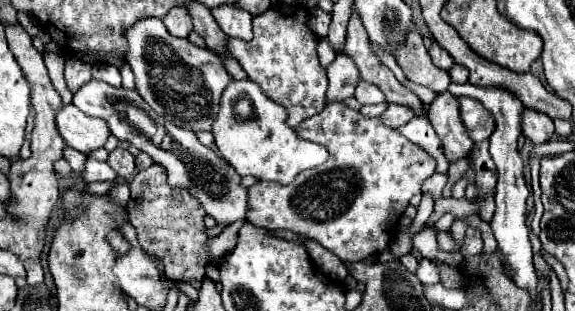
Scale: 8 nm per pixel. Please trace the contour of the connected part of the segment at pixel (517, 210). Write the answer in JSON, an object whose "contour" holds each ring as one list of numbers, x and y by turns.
{"contour":[[451,83,447,89,451,95,455,97,473,97,477,101,481,101,485,105,485,109,489,109,495,117,495,131,489,137,489,153,497,165,499,171,499,179,497,179,497,187,495,187,495,215,491,219,491,229,493,235,499,243,499,251,501,251,501,259,503,265,507,267,507,271,511,273,513,281,523,287,529,289,531,295,535,295,535,287,537,287,537,275,535,275,535,267,533,267,533,253,531,253,531,243,529,243,529,229,525,223,525,201,529,197,529,189,527,183,523,179,523,161,519,157,517,151,517,137,521,135,521,111,523,111,523,103,511,95,505,89,489,89,489,87,475,87,471,83]]}

